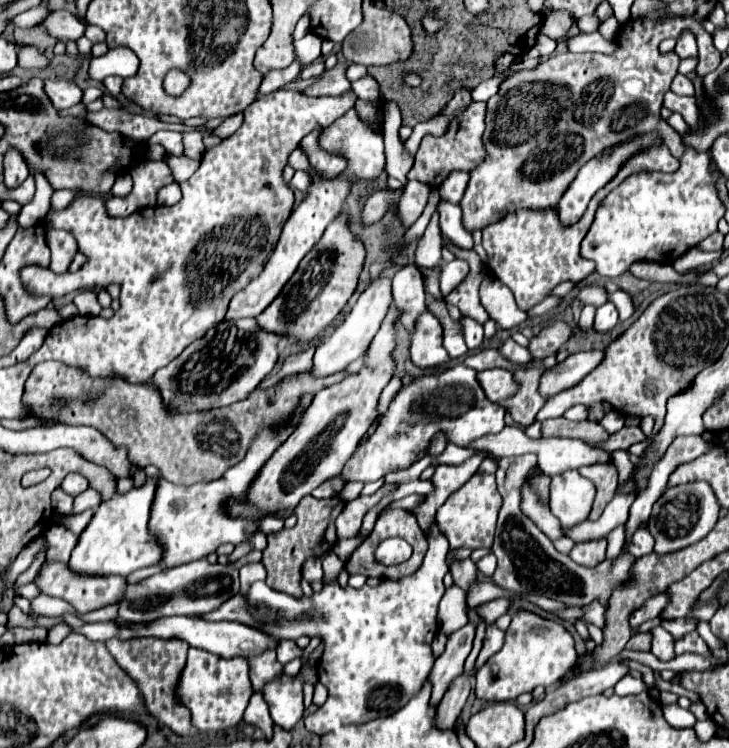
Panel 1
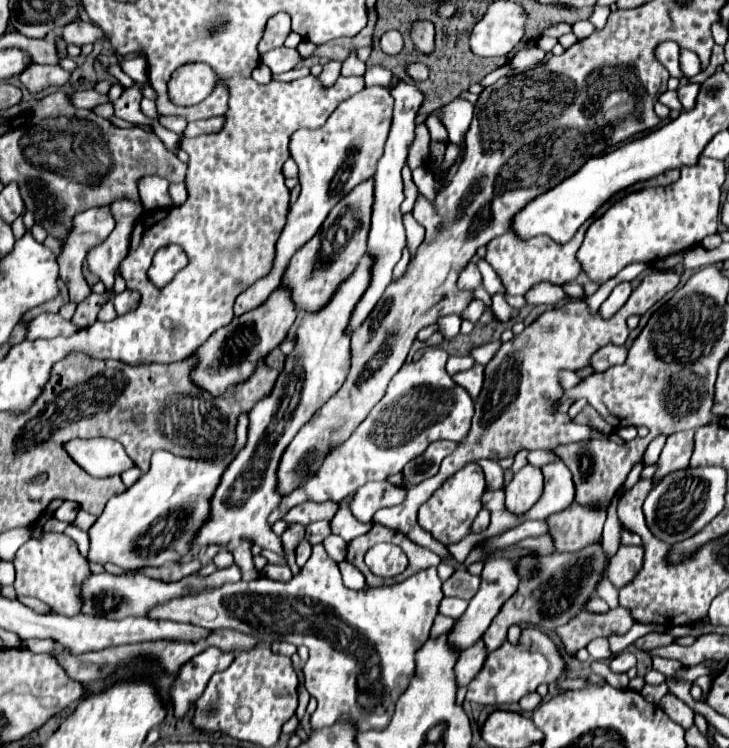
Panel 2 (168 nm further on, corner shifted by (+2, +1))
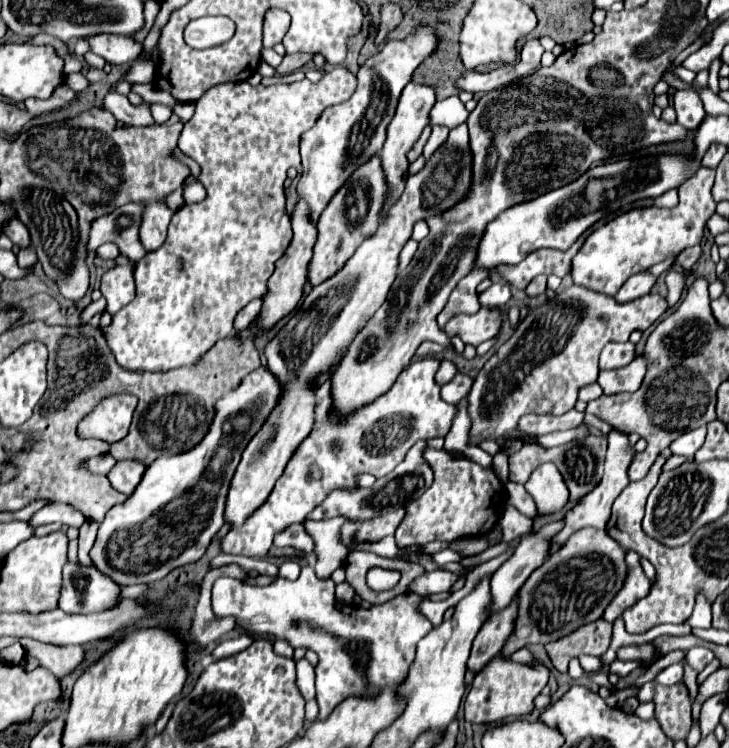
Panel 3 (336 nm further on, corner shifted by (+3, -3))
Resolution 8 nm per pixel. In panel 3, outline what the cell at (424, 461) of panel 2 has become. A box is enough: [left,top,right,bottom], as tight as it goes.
[309,440,433,520]

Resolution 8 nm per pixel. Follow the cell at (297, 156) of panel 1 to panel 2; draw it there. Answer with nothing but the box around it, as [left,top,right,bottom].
[234,86,394,316]

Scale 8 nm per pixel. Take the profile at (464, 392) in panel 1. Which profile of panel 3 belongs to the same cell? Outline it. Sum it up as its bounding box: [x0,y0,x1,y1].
[221,356,457,558]

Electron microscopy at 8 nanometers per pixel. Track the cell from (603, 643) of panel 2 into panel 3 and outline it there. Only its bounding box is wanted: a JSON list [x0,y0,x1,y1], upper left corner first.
[579,656,603,672]

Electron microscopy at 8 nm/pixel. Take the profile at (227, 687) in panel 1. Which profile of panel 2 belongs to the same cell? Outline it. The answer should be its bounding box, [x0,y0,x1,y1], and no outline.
[172,648,234,718]

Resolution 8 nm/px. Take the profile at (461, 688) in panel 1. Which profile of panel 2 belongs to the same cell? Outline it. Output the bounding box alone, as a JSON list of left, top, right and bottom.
[456,640,486,686]

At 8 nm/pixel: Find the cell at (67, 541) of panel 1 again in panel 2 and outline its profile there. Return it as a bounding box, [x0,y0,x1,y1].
[64,524,90,558]

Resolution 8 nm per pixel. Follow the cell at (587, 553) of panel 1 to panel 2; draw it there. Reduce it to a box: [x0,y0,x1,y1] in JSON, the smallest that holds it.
[546,502,608,552]

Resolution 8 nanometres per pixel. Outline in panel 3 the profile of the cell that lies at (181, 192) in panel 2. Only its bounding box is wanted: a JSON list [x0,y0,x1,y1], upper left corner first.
[183,182,207,202]

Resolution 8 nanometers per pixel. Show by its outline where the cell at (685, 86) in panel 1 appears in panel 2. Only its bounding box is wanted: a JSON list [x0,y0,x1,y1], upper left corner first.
[678,84,700,110]

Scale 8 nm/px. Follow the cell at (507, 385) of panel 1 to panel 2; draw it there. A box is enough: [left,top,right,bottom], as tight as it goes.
[452,364,484,398]

